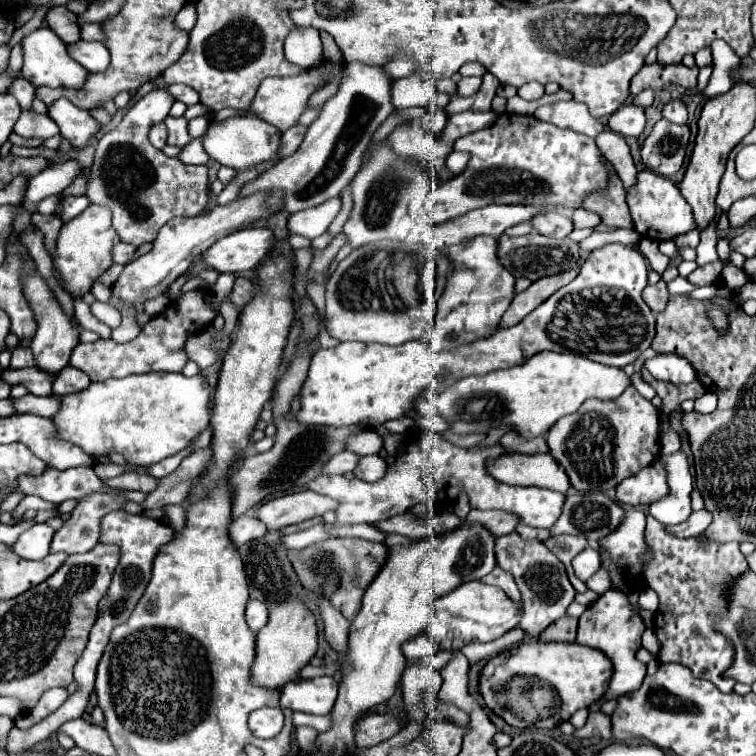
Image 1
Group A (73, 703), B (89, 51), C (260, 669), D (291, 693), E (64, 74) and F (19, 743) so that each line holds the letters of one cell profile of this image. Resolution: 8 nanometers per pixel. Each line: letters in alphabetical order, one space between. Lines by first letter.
A F
B
C
D
E

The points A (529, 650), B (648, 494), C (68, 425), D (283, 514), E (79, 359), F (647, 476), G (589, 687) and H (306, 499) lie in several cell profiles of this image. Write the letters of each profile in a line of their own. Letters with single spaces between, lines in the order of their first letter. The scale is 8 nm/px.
A G
B F
C
D H
E

